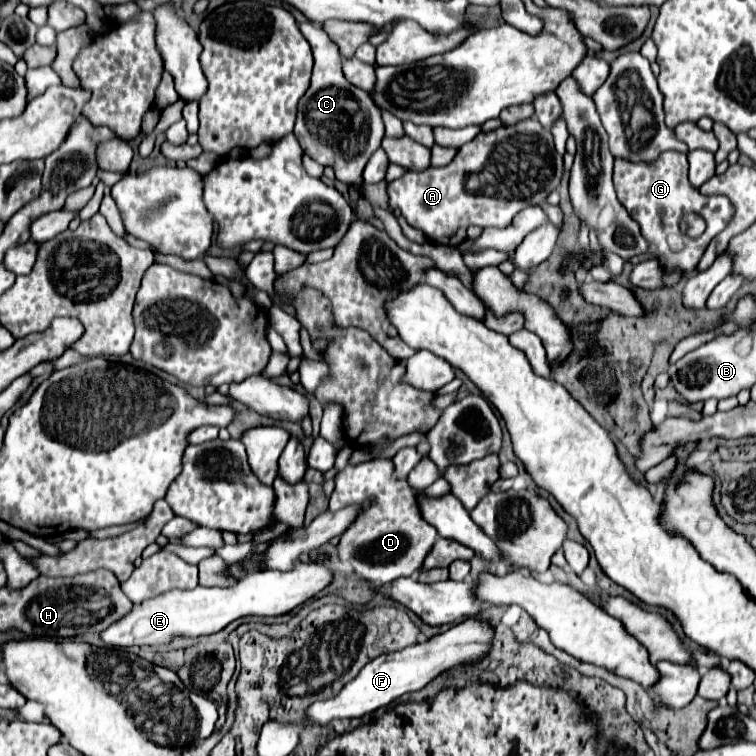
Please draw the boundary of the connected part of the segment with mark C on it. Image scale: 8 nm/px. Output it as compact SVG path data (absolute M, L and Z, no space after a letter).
M305 22L299 28L305 40L311 44L315 66L311 86L299 102L295 136L309 158L319 162L321 166L331 166L335 170L337 180L361 186L361 172L383 140L381 110L373 104L367 92L355 88L345 80L345 76L341 76L339 50L335 42L325 34L325 30L313 26L311 22Z

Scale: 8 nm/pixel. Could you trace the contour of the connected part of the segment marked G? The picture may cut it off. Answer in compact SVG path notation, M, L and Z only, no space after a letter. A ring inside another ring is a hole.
M673 150L673 152L661 154L661 158L653 164L645 164L645 162L633 164L617 158L615 172L613 172L617 198L627 208L631 218L639 224L641 234L649 246L647 254L653 256L665 272L669 274L679 272L683 280L687 280L697 270L697 264L701 260L701 254L705 252L705 246L709 246L709 242L729 224L729 218L733 218L733 206L729 198L699 194L699 190L695 190L689 184L687 170L689 170L687 154ZM689 212L699 214L707 222L705 232L697 238L689 238L679 228L683 214L689 214Z

